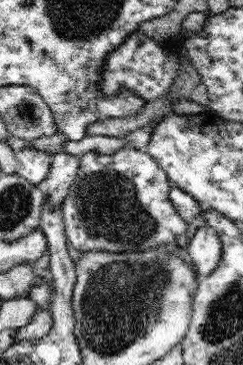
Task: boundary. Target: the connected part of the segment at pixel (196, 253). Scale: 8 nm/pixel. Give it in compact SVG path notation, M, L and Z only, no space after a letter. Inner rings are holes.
M207 226L196 230L187 251L199 281L208 276L220 264L222 243L216 230Z

